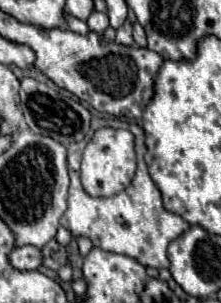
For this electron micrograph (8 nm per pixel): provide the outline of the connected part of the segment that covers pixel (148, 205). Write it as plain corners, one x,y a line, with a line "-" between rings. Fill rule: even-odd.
94,117
88,137
84,141
68,147
66,163
68,163
68,173
70,173
70,191
68,191
68,209
62,215
60,225
66,227
74,239
88,237
94,243
94,247
128,255
142,265
166,269
168,267
166,249
168,249
170,241
178,239
190,225
186,225
186,221
182,221
182,217
178,217
174,213
166,213
166,209
162,209
162,199
158,197
158,189
154,189
154,183
150,181
150,175
148,175
148,169
144,163
144,153
146,153
146,145
144,145
144,129
142,127
138,127
136,123
118,121
114,117
112,119
-
106,125
118,127
118,129
128,129
134,133
136,153
138,153
138,171
136,171
136,177
132,179
132,183
122,193
112,195
112,197
92,197
84,191
84,187
80,183
80,159
82,159
82,151
84,151
84,145
88,143
90,135
96,129
106,127

